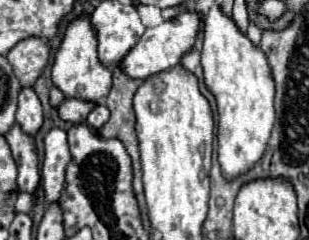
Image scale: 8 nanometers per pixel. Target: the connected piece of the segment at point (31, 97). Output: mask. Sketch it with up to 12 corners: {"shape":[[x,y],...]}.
{"shape":[[23,86],[17,104],[17,124],[35,136],[43,112],[33,88]]}

